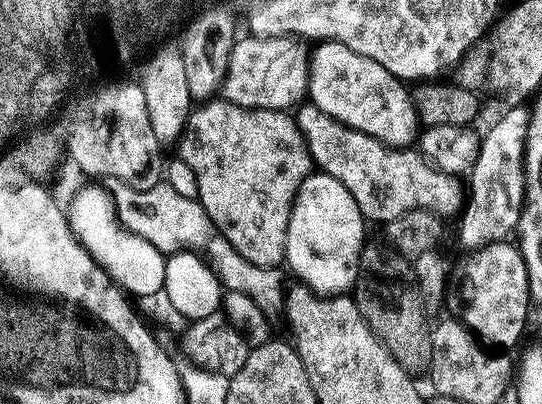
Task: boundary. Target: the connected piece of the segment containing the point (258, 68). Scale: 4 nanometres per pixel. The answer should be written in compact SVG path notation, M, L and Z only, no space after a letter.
M246 35L246 40L238 39L229 55L229 69L223 85L224 99L244 108L271 108L289 110L300 105L309 91L310 49L300 39L290 35L279 37L257 37Z

